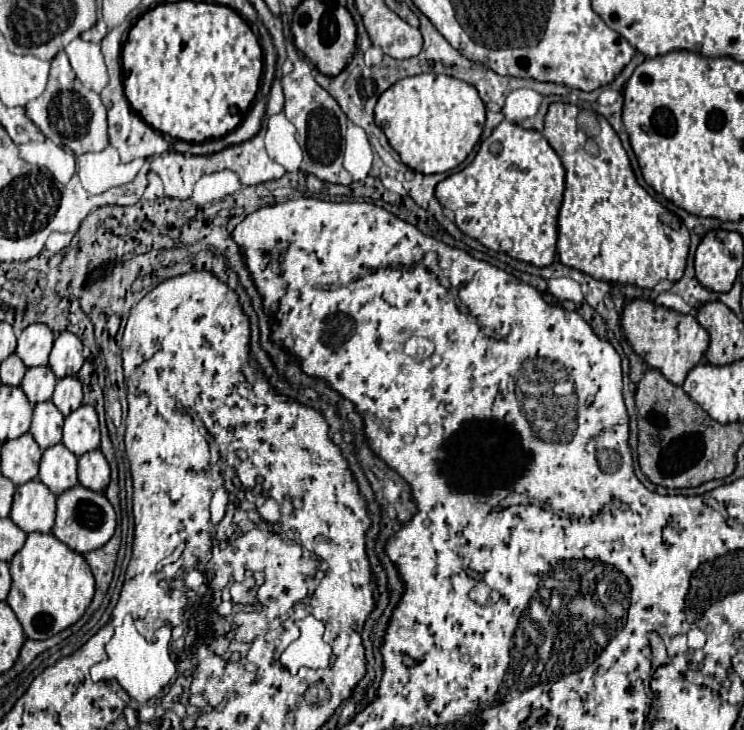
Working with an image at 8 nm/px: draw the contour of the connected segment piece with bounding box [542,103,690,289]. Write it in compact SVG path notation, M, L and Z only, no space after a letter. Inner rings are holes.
M552 103L542 135L566 169L564 199L558 215L560 263L594 279L652 289L658 281L678 281L684 273L690 233L636 181L630 159L612 125L592 109Z

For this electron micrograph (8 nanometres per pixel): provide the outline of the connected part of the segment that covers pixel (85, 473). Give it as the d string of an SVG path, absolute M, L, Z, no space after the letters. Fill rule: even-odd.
M94 449L92 453L84 453L84 457L78 457L78 483L92 491L104 491L108 487L110 467L100 449Z

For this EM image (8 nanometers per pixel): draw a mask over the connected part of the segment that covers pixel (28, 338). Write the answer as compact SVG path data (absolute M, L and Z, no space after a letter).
M32 323L20 333L16 355L24 361L26 367L48 365L52 341L54 341L54 333L50 331L48 325Z

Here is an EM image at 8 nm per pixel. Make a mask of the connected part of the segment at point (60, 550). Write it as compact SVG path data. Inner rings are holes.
M30 533L24 547L10 561L10 575L12 587L6 601L30 639L48 639L74 625L94 597L94 577L86 559L56 541L52 533Z

